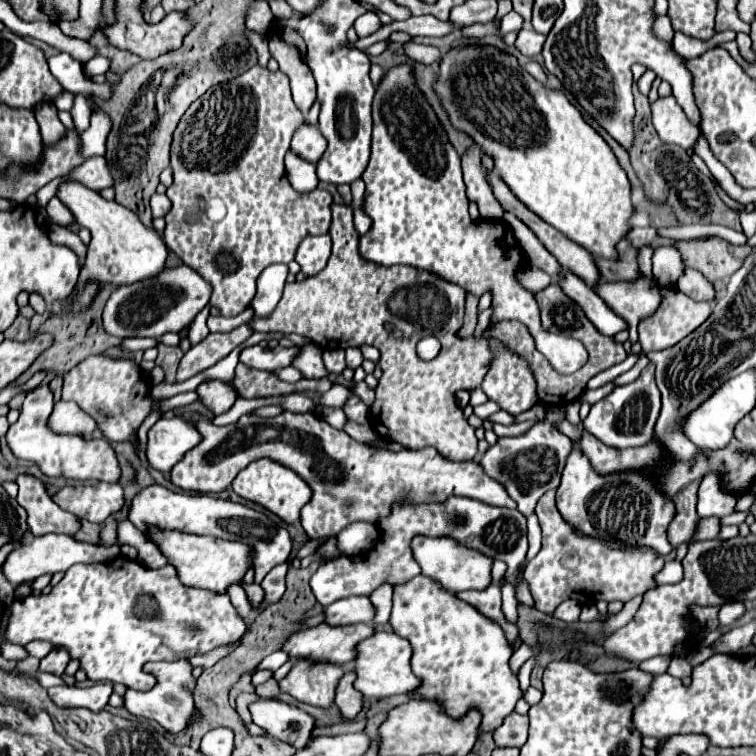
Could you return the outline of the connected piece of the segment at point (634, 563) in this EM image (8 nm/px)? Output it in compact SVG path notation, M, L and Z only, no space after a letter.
M548 491L540 497L536 515L542 527L542 549L532 561L526 563L524 579L536 609L542 613L554 613L554 609L566 599L576 599L580 605L594 605L598 599L626 603L632 597L644 595L656 587L654 575L664 567L664 559L656 551L612 545L572 531L572 527L562 521L556 509L554 491Z

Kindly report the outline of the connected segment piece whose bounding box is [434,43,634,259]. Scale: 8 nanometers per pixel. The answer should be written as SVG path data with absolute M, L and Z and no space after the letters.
M460 43L458 47L442 53L434 91L450 123L458 131L470 135L472 141L480 145L480 151L494 159L494 171L498 171L502 181L530 211L592 255L606 259L616 257L616 243L626 237L630 229L628 219L634 213L630 181L608 143L582 119L580 111L562 91L554 91L538 83L518 65L514 55L492 45L474 43Z

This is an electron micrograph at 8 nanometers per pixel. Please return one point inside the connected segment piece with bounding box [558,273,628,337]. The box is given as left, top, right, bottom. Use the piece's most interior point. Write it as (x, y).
(603, 318)

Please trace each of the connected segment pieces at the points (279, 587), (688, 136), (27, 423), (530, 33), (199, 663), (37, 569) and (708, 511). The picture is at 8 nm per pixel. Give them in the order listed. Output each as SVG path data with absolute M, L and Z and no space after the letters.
M282 563L282 565L276 565L262 581L262 589L265 591L264 601L260 604L269 605L279 601L284 595L286 590L286 571L288 571L288 565Z
M664 97L652 103L652 121L664 143L674 143L682 149L694 149L700 127L686 119L674 97Z
M38 385L26 395L20 419L8 429L8 445L18 459L32 461L48 477L68 479L94 479L94 481L118 481L120 467L112 445L106 439L86 441L76 435L56 435L48 429L48 417L54 407L54 397L48 385Z
M522 29L520 35L518 35L518 39L516 39L516 47L518 47L524 55L534 57L534 55L538 55L538 53L542 51L544 41L546 41L546 35L536 33L534 29Z
M230 645L230 647L224 647L224 649L214 649L214 651L190 657L188 658L188 661L193 668L201 667L203 669L207 669L220 661L222 657L226 657L226 655L228 655L228 653L230 653L234 647L236 647L236 645Z
M48 533L48 535L40 535L34 537L32 543L24 543L22 547L16 547L8 559L4 561L4 575L10 579L12 585L20 585L24 581L34 581L40 575L54 575L58 571L66 571L76 563L112 563L116 557L120 555L120 545L92 545L92 543L84 543L74 539L72 535L56 535L56 533Z
M708 473L700 483L698 491L698 513L700 517L724 517L734 511L736 499L720 493L720 473Z

